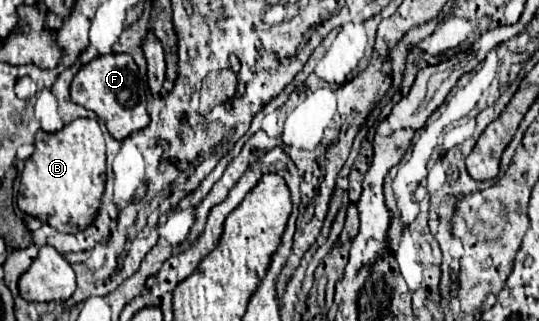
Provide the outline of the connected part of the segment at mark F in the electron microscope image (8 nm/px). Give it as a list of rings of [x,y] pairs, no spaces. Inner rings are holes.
[[[127,53],[99,55],[87,65],[81,65],[71,81],[71,101],[95,111],[97,117],[105,121],[107,131],[119,141],[129,137],[133,131],[145,129],[151,121],[147,113],[145,81],[139,75],[139,67]]]

